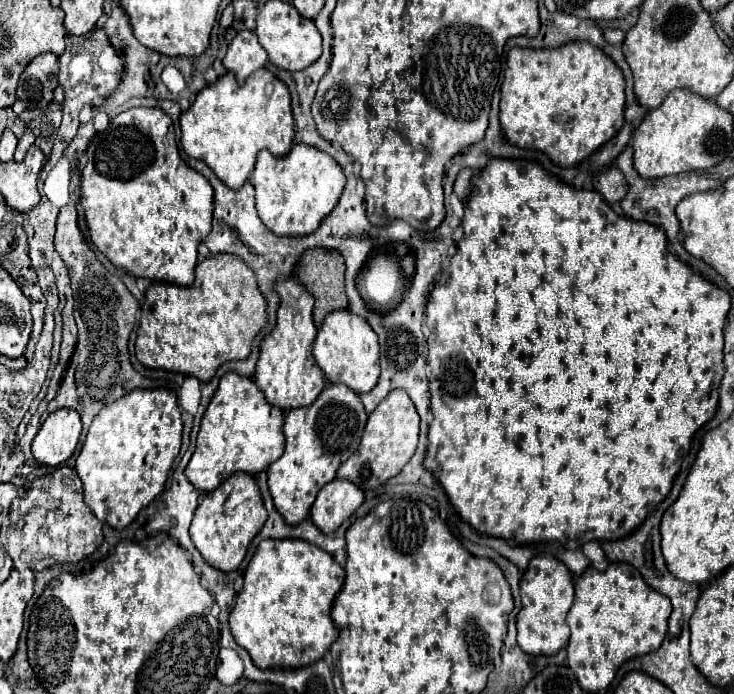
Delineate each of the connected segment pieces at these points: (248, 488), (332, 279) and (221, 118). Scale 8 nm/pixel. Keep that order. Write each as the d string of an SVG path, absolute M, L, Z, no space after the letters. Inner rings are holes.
M234 472L216 490L208 492L194 512L190 536L198 552L208 564L222 572L232 572L244 560L248 544L260 532L266 522L266 508L260 496L260 488L252 474Z
M326 248L306 250L300 256L294 274L316 298L316 326L322 324L326 314L348 306L348 298L344 294L344 258L340 252Z
M266 68L256 70L248 76L244 86L236 84L232 72L220 76L214 84L208 84L204 90L198 92L194 104L182 112L180 116L180 130L182 130L182 148L190 158L206 162L206 166L232 190L238 190L254 170L256 154L260 150L270 150L274 156L284 156L290 152L294 144L294 118L290 106L290 94L284 82L280 82L272 72Z

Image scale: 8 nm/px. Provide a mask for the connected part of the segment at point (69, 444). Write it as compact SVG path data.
M60 408L52 412L40 426L34 442L32 454L40 466L60 466L76 450L82 432L80 416L74 408Z

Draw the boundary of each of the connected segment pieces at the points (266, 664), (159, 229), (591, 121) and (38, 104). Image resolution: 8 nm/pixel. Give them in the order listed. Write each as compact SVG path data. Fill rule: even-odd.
M262 540L244 572L244 588L238 592L236 606L230 612L230 632L236 644L242 644L260 670L302 668L314 664L336 640L330 608L342 584L344 568L322 548L316 548L306 540Z
M160 108L126 110L90 140L86 166L80 176L80 204L90 240L116 268L132 272L138 278L180 286L192 284L198 256L196 248L212 228L214 192L208 180L180 158L172 120Z
M576 40L560 48L512 48L508 52L500 100L504 136L510 144L546 152L562 168L580 164L624 126L624 102L624 76L620 68L616 68L614 60L594 44Z
M36 56L20 76L16 98L26 104L26 110L40 110L52 102L58 86L58 56Z

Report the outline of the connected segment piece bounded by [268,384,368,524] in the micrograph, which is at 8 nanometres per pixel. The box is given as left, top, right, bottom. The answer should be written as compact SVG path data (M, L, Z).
M328 384L314 404L294 408L284 420L284 454L268 468L268 488L276 510L288 524L298 524L308 518L310 506L324 484L328 484L338 466L358 450L360 436L366 426L364 406L354 390L344 384Z

